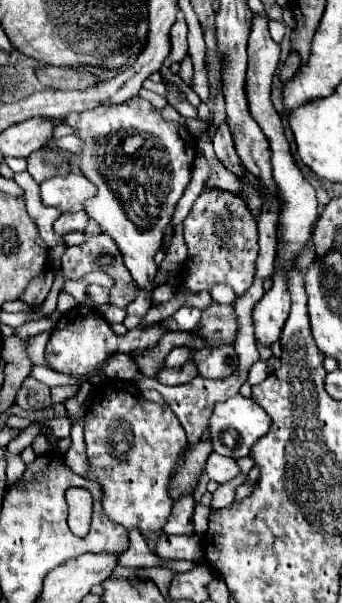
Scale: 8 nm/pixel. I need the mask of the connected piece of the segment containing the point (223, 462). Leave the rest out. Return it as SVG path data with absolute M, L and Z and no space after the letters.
M211 453L209 461L207 461L207 475L211 481L217 483L225 483L231 481L233 477L237 477L241 473L237 461L233 457L223 457L219 453Z

